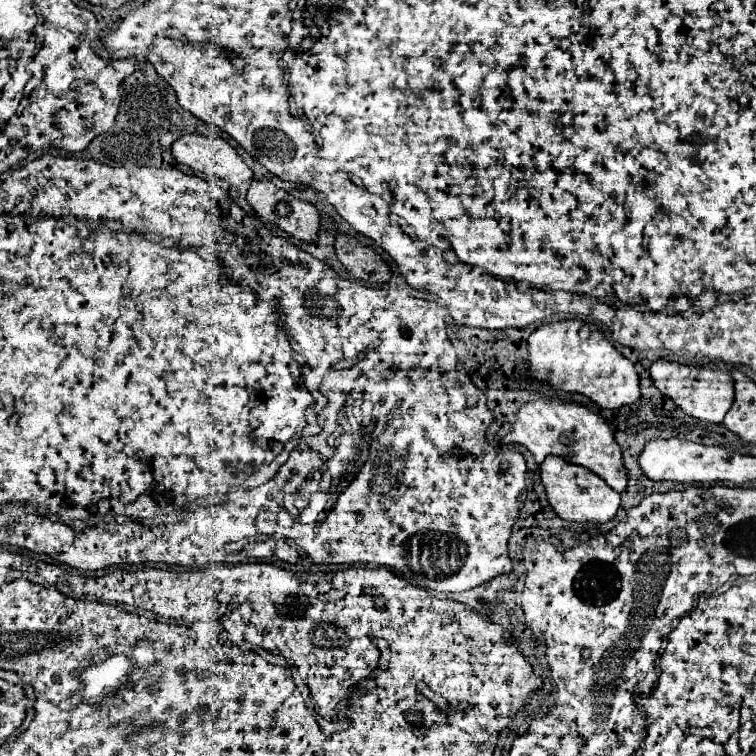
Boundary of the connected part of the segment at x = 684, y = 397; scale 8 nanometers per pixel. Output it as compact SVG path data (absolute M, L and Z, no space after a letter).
M657 360L651 366L651 380L663 396L669 396L685 414L707 420L723 422L727 410L733 404L733 380L727 370L709 368L709 366L689 366L671 360Z

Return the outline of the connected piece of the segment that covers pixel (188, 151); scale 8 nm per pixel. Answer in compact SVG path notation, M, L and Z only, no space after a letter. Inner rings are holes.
M185 134L173 142L171 154L177 162L195 172L223 178L229 184L243 184L253 178L253 170L243 162L237 150L219 136Z

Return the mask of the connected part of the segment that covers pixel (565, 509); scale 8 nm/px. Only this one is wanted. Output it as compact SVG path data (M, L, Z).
M547 456L541 464L541 482L547 492L547 500L553 506L553 510L563 520L575 520L575 522L607 522L617 514L617 508L621 504L619 492L609 488L597 474L589 472L587 468L581 468L573 462L563 460L561 456Z

